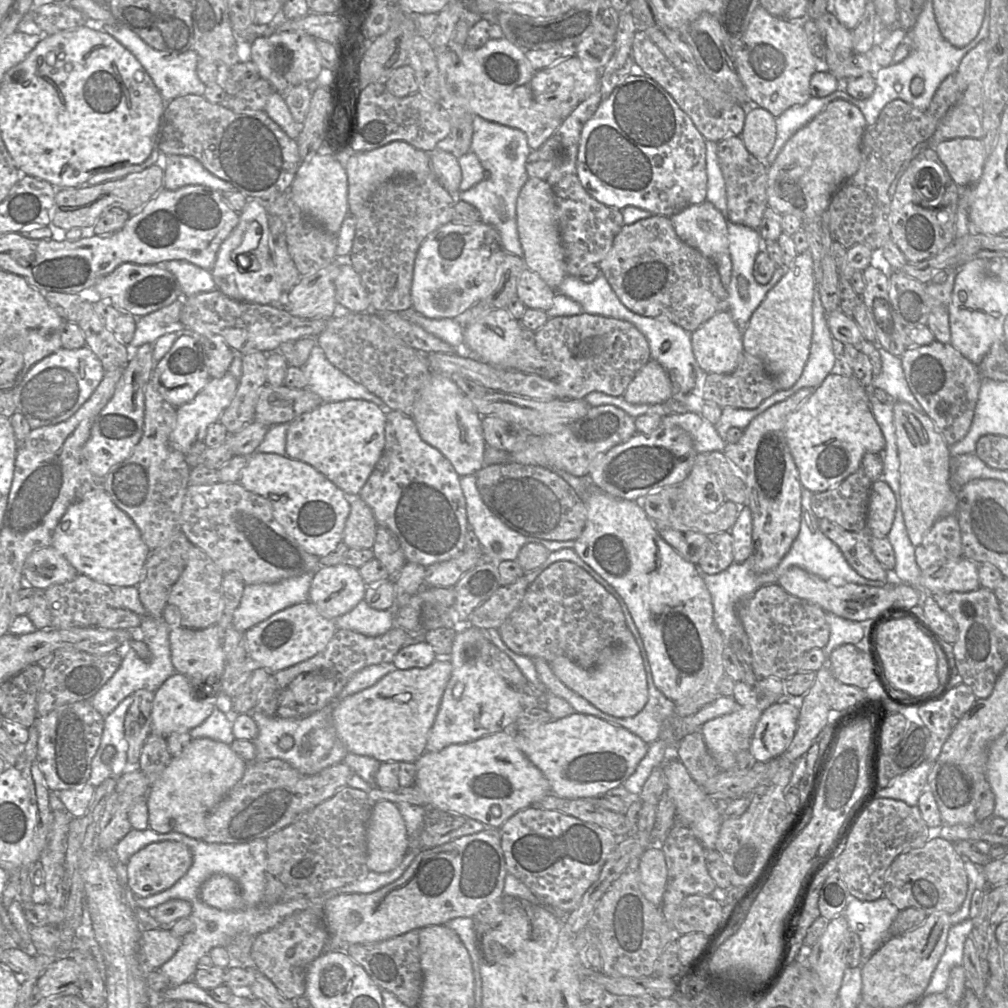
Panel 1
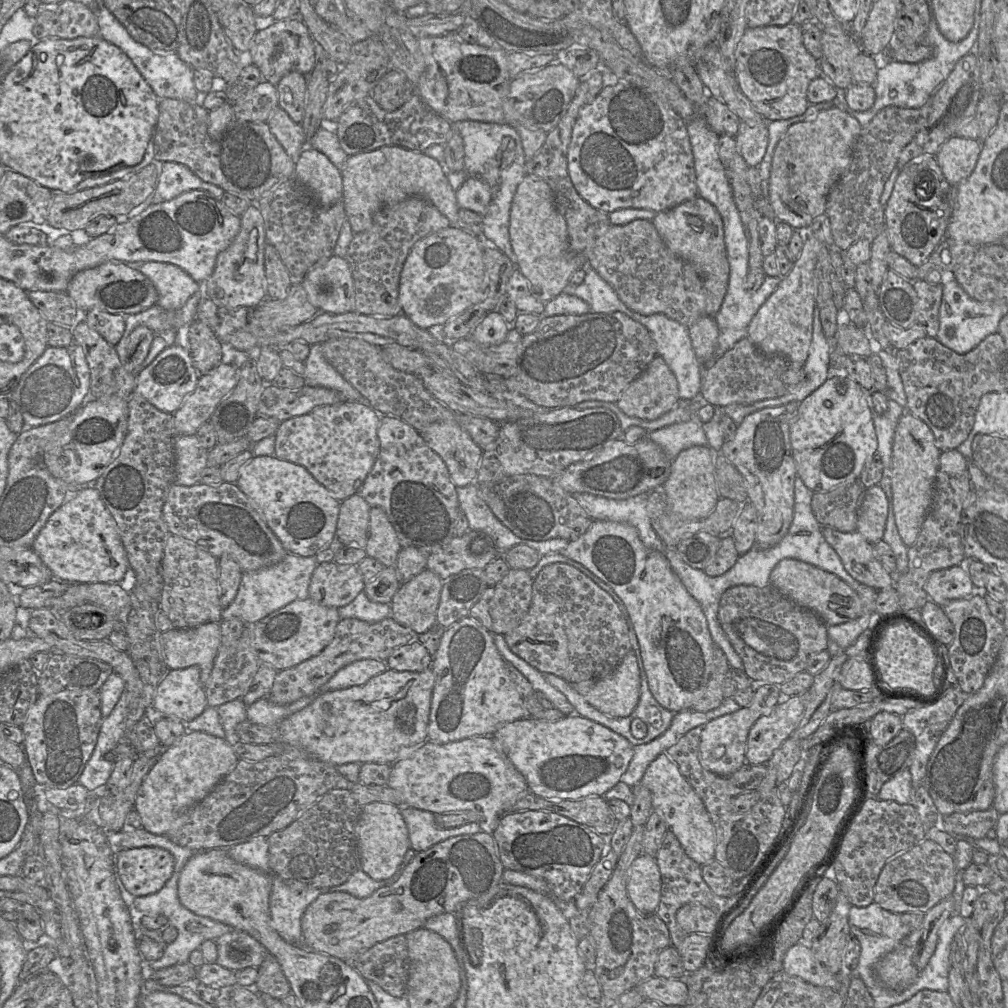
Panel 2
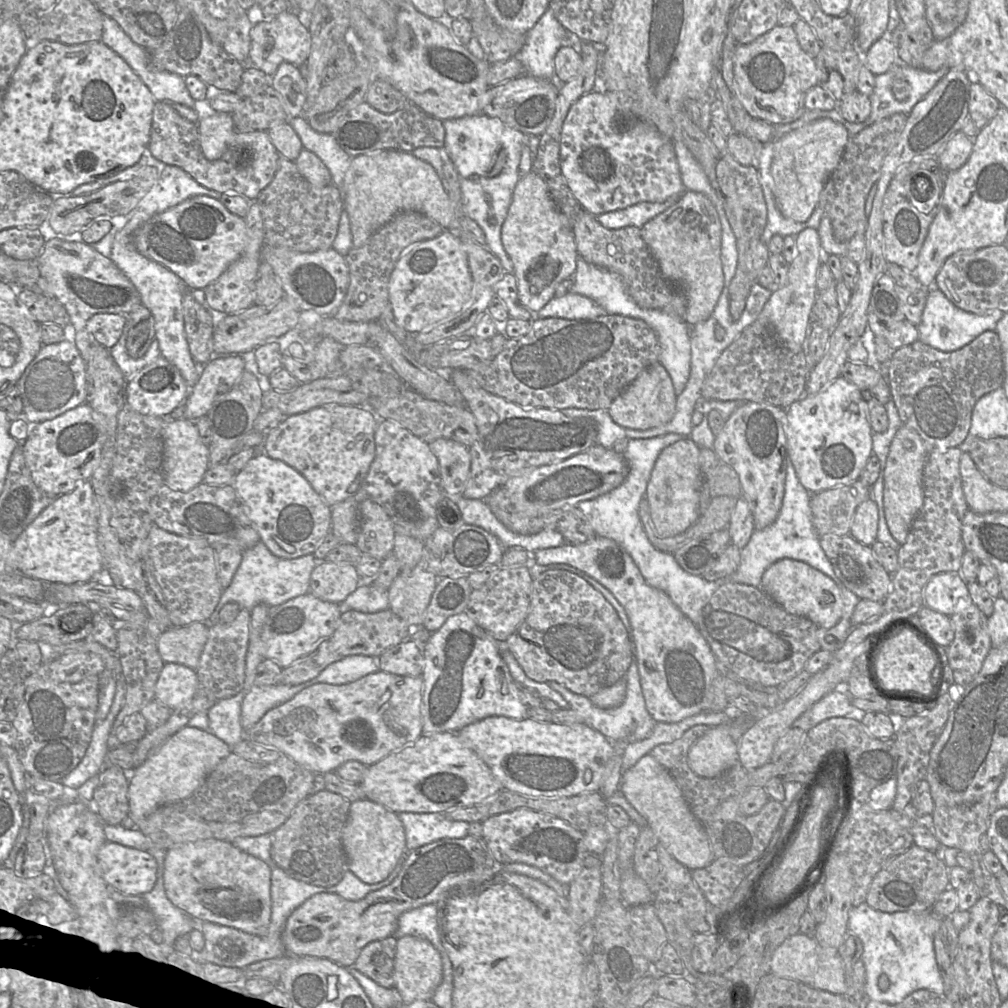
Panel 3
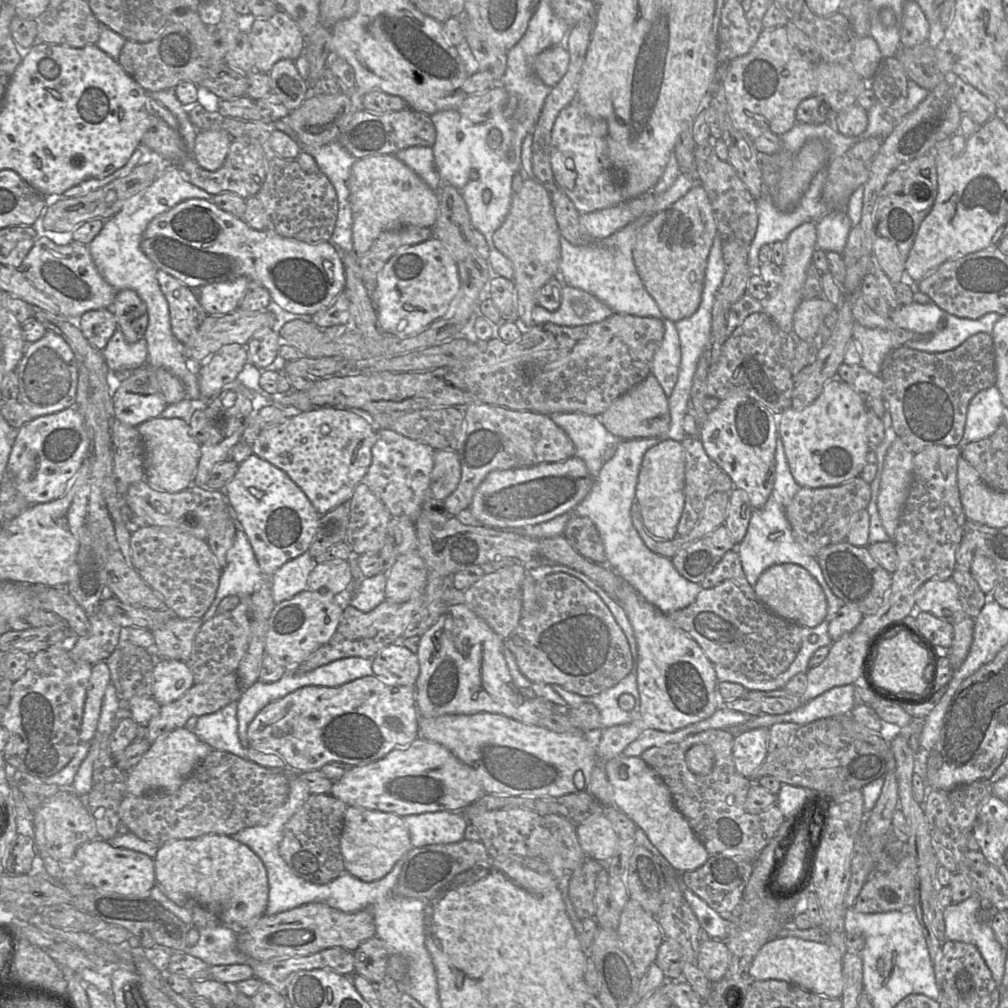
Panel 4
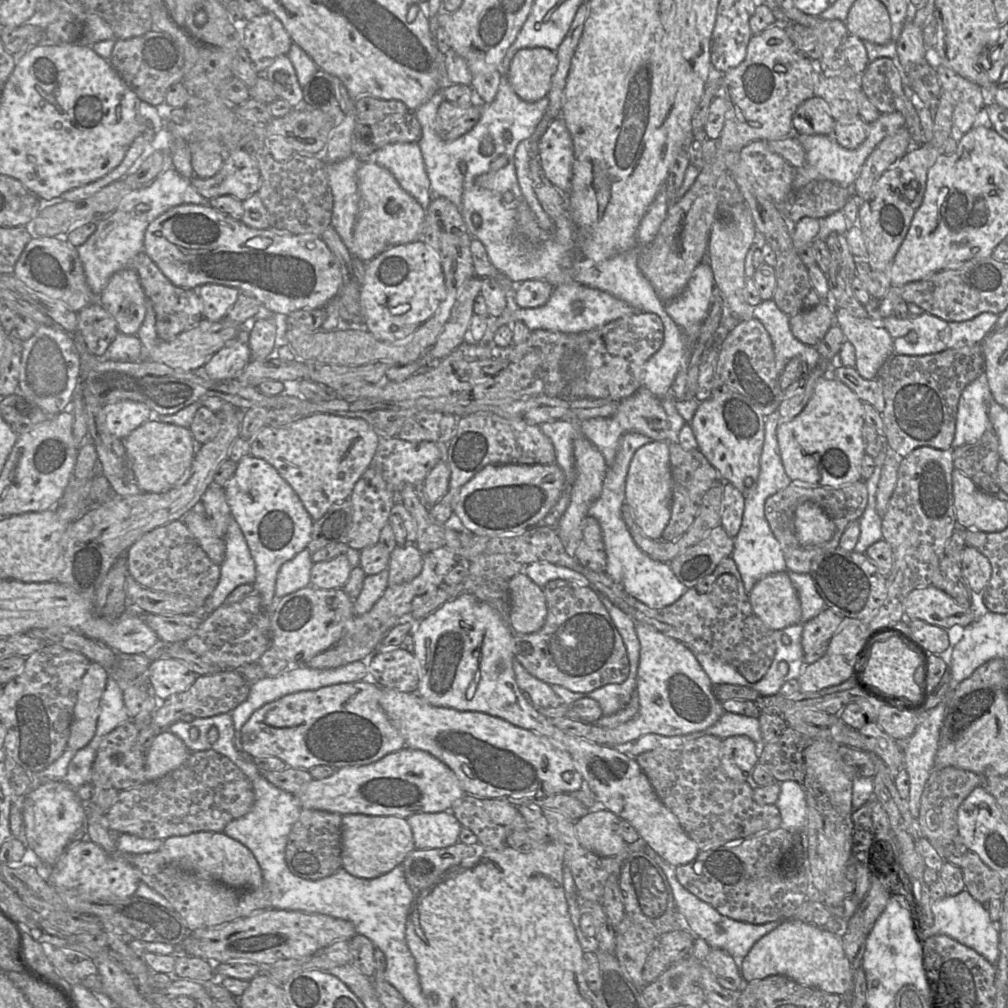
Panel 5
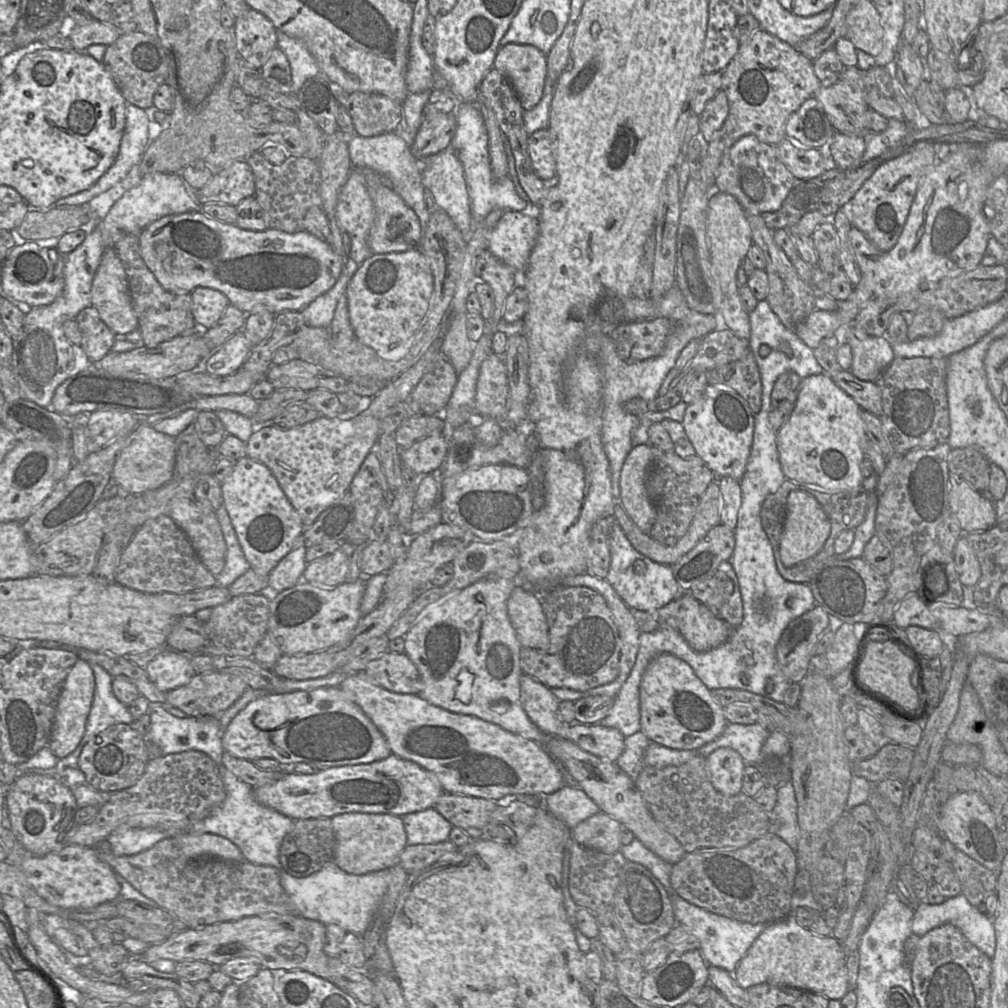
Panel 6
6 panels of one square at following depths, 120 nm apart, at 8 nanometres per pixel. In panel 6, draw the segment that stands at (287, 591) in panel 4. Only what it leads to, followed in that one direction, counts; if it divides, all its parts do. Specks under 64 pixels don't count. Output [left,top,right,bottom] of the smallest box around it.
[267,546,307,595]

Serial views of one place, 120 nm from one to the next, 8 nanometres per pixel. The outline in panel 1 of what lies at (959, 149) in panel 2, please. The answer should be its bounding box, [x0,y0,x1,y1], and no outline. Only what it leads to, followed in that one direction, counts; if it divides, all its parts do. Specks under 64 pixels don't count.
[935,138,987,187]

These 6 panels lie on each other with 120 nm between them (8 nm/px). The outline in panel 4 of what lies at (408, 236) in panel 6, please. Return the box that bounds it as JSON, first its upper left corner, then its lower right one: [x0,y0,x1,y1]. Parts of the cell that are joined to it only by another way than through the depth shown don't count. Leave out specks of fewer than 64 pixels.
[350,155,439,257]

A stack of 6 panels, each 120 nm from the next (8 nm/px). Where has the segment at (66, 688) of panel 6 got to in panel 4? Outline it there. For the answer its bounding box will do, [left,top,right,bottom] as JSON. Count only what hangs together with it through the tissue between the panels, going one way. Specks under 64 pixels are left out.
[80,662,111,743]

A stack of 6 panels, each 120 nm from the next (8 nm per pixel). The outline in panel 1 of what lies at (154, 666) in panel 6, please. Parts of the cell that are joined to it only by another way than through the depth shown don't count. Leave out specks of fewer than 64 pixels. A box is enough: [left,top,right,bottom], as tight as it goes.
[151,673,215,738]

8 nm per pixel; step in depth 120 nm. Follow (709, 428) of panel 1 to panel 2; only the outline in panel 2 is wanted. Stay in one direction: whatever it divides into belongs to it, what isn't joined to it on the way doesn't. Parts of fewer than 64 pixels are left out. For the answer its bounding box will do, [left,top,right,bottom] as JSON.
[647,417,707,460]

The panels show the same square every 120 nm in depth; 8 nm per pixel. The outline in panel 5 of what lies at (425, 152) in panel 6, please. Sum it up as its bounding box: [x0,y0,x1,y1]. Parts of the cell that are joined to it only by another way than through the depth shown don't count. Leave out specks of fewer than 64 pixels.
[435,100,481,142]

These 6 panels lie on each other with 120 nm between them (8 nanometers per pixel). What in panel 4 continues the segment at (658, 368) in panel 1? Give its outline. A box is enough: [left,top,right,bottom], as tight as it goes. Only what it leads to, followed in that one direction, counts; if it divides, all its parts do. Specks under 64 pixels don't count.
[597,373,670,440]

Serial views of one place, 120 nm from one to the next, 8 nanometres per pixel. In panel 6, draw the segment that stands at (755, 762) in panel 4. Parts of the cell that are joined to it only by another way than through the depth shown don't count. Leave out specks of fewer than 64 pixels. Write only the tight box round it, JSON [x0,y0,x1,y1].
[706,747,746,796]

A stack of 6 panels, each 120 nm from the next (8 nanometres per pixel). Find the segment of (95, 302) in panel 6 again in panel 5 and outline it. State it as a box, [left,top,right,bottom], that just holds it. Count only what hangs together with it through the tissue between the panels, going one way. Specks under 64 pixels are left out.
[97,268,146,335]

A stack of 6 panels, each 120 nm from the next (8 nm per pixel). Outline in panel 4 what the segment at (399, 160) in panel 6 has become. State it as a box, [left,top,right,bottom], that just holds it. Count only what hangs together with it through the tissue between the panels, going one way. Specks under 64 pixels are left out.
[395,147,441,191]

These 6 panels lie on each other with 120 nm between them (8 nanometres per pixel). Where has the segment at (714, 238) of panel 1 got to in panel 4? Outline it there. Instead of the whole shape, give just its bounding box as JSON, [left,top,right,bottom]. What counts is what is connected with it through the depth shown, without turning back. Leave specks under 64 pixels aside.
[633,183,717,322]

